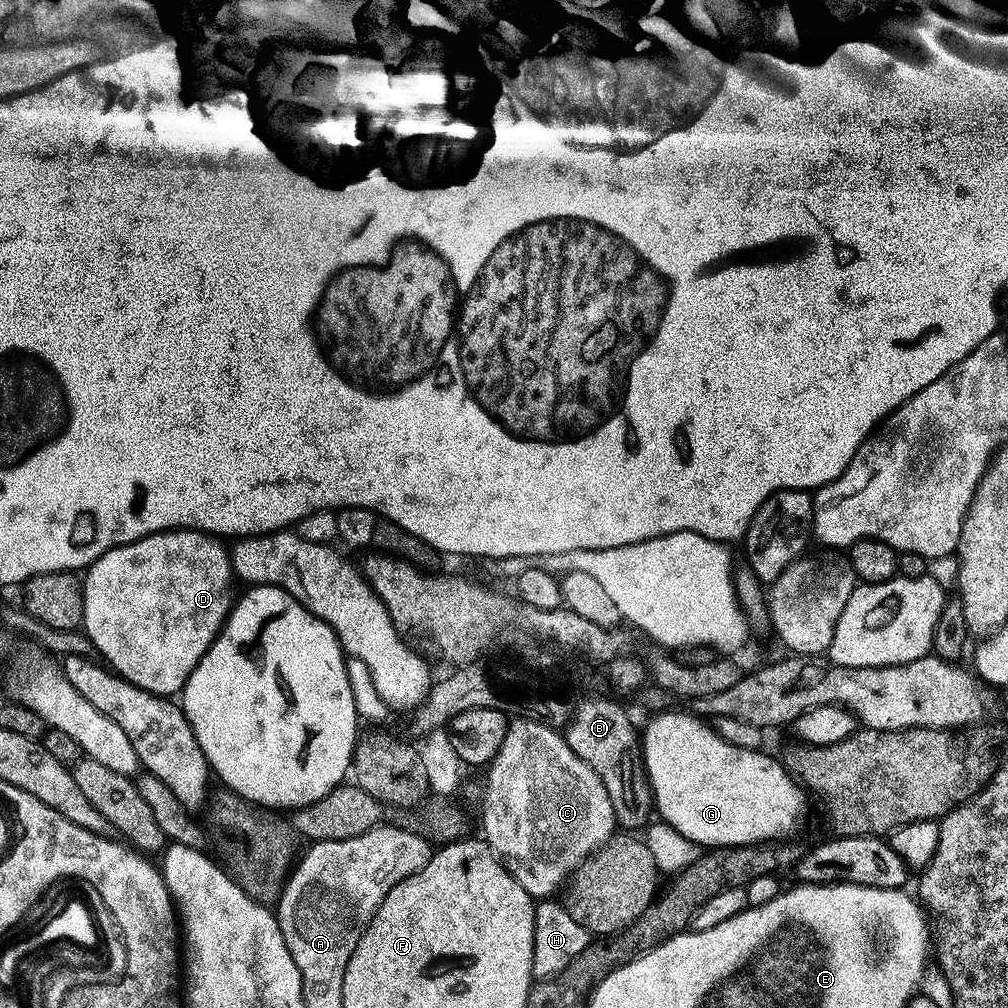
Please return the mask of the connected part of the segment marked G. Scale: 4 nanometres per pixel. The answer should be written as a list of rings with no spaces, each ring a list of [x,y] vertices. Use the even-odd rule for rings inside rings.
[[[687,710],[676,711],[657,711],[653,715],[656,717],[642,728],[644,768],[648,772],[648,785],[652,787],[654,808],[659,819],[701,846],[762,844],[795,837],[792,835],[804,824],[809,797],[784,769],[783,763],[777,757],[775,760],[767,756],[764,750],[734,746],[724,741],[711,723]]]

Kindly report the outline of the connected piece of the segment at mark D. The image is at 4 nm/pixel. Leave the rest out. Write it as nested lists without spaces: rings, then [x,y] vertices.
[[[173,530],[171,532],[155,532],[141,540],[135,540],[129,544],[123,544],[112,548],[106,554],[102,554],[96,561],[89,564],[82,576],[84,586],[84,624],[92,629],[87,629],[86,635],[92,641],[92,647],[97,653],[105,656],[107,667],[118,676],[123,676],[134,686],[142,690],[152,692],[156,696],[175,697],[184,687],[184,683],[190,678],[190,674],[196,669],[196,663],[208,652],[208,647],[216,639],[223,623],[228,618],[228,613],[234,603],[232,596],[232,558],[227,547],[223,548],[217,537],[195,530]]]

